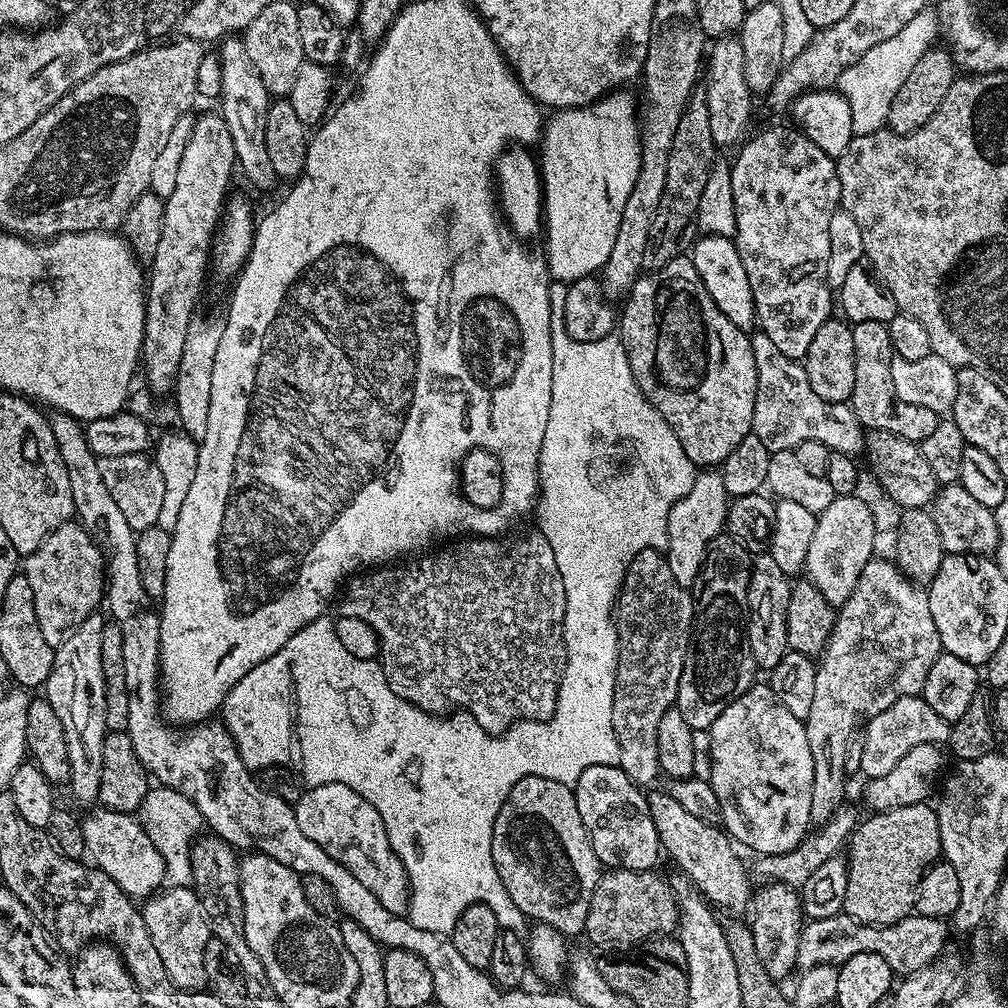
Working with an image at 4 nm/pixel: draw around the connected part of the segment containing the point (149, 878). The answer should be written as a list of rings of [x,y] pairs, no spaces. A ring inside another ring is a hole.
[[[103,806],[93,807],[89,812],[91,813],[86,818],[81,819],[81,828],[85,853],[89,859],[92,858],[91,863],[99,868],[104,875],[109,876],[126,895],[133,898],[151,897],[165,883],[166,877],[162,854],[154,846],[154,842],[150,838],[150,834],[144,829],[143,824],[135,815],[127,812],[115,812]]]

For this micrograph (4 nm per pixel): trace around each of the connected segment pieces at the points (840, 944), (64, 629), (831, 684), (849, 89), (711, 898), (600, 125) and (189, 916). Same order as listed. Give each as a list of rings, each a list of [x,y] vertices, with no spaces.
[[[847,914],[834,918],[808,920],[801,930],[798,942],[797,965],[801,969],[813,968],[819,964],[845,964],[854,954],[882,954],[890,962],[890,970],[903,978],[928,967],[945,951],[950,928],[944,920],[929,916],[909,914],[896,924],[863,924]]]
[[[76,522],[58,526],[44,539],[42,546],[38,546],[38,550],[23,557],[22,575],[30,578],[30,586],[34,590],[34,614],[38,614],[38,626],[42,630],[42,638],[46,638],[46,642],[50,642],[53,650],[60,648],[62,642],[66,642],[66,638],[70,638],[70,634],[74,634],[76,627],[82,622],[86,622],[86,618],[99,609],[96,608],[99,604],[101,607],[106,596],[104,549],[95,543],[88,535],[88,531],[81,528]]]
[[[873,558],[862,570],[854,594],[850,594],[845,604],[839,605],[828,645],[818,660],[810,714],[803,720],[806,739],[810,741],[810,754],[814,757],[814,782],[810,790],[813,825],[826,823],[839,808],[845,807],[844,781],[847,774],[844,759],[846,744],[858,728],[856,720],[863,721],[882,714],[882,710],[890,710],[898,698],[921,695],[930,668],[941,653],[938,626],[934,626],[934,617],[930,615],[927,591],[917,581],[908,579],[891,559]]]
[[[924,9],[916,14],[898,34],[880,42],[878,46],[871,47],[858,62],[843,71],[837,80],[836,88],[846,98],[846,102],[850,102],[850,118],[855,135],[874,134],[879,128],[887,125],[890,102],[894,102],[894,94],[898,94],[899,87],[903,82],[906,82],[907,75],[914,70],[914,65],[922,54],[935,43],[934,38],[939,35],[939,32],[939,15],[933,9]]]
[[[667,790],[647,793],[650,818],[654,818],[654,830],[658,830],[661,849],[677,864],[679,871],[695,884],[704,899],[728,914],[740,914],[753,899],[753,887],[748,886],[749,873],[740,861],[737,845],[723,827],[694,818]]]
[[[613,90],[605,96],[601,96],[599,100],[595,100],[594,103],[589,104],[587,108],[561,108],[555,114],[547,117],[546,123],[542,128],[542,135],[538,141],[538,149],[540,148],[540,154],[538,153],[538,167],[540,178],[543,187],[543,223],[546,225],[546,234],[548,230],[548,252],[546,251],[546,263],[550,269],[551,275],[556,278],[564,278],[560,276],[568,276],[567,278],[578,279],[583,276],[593,275],[594,270],[599,269],[604,259],[610,258],[610,250],[614,250],[614,238],[618,235],[618,222],[622,222],[622,206],[626,206],[626,198],[630,198],[630,190],[634,190],[634,182],[638,182],[638,170],[640,169],[640,125],[641,121],[638,119],[638,100],[631,96],[630,93],[624,92],[628,90]]]
[[[168,886],[157,891],[145,904],[148,905],[143,905],[142,911],[146,930],[150,930],[150,938],[162,958],[162,966],[166,966],[166,974],[170,974],[180,988],[203,989],[208,983],[204,965],[206,942],[213,935],[195,891],[188,886]]]

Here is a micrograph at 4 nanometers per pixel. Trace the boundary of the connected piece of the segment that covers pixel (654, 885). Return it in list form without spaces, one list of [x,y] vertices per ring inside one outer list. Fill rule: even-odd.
[[[613,868],[600,877],[590,898],[583,935],[600,948],[628,948],[651,936],[675,933],[680,922],[680,911],[671,883],[659,876],[659,871],[639,872]]]

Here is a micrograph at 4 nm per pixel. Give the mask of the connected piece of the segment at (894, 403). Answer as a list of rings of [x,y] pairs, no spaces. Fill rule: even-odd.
[[[858,322],[852,324],[854,334],[854,390],[850,407],[865,429],[873,432],[889,432],[898,438],[921,441],[938,426],[941,417],[922,406],[910,406],[902,402],[894,390],[894,378],[890,378],[892,343],[888,325],[882,322]]]

